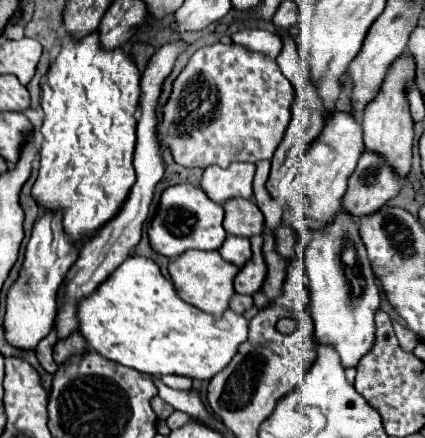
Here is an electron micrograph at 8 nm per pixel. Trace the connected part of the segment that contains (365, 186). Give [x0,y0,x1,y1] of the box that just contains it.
[342,152,400,220]

